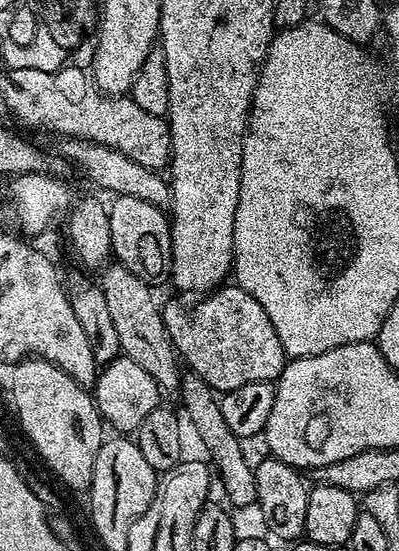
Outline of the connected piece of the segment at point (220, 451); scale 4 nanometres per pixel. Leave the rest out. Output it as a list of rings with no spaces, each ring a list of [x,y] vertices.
[[[185,373],[181,377],[179,398],[185,405],[185,411],[189,414],[189,419],[193,422],[193,427],[197,430],[202,445],[209,450],[210,457],[208,458],[216,469],[218,478],[219,475],[221,477],[221,487],[225,490],[226,497],[229,498],[228,506],[230,508],[250,506],[252,508],[257,502],[255,473],[251,463],[245,460],[245,451],[241,448],[242,440],[237,438],[224,420],[218,392],[209,387],[207,381],[203,381],[203,377]]]

